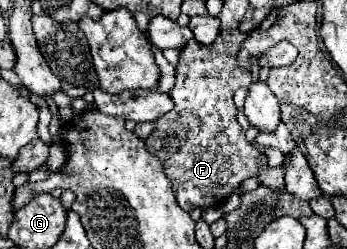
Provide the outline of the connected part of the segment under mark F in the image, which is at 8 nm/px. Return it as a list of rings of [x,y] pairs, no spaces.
[[[228,31],[228,35],[220,33],[208,47],[196,43],[194,39],[182,47],[176,67],[176,85],[170,91],[174,109],[156,121],[156,129],[146,139],[146,149],[162,161],[164,171],[172,181],[178,205],[188,213],[196,207],[218,207],[232,193],[242,195],[240,185],[244,179],[258,177],[262,185],[272,187],[278,193],[274,219],[284,215],[296,219],[310,217],[312,209],[308,201],[288,195],[284,187],[284,169],[266,165],[266,157],[252,143],[248,143],[236,119],[232,95],[236,89],[252,83],[250,71],[244,71],[244,67],[236,63],[238,47],[244,43],[244,37],[246,35],[240,31]]]

